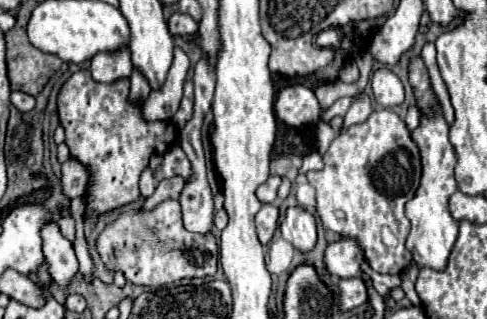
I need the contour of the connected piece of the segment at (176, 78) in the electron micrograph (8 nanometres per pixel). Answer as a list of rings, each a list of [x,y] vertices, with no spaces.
[[[181,47],[173,49],[173,65],[171,71],[163,83],[163,87],[159,87],[159,91],[151,91],[149,99],[143,103],[143,117],[147,121],[169,121],[183,97],[183,83],[185,83],[185,75],[189,71],[189,57]]]

